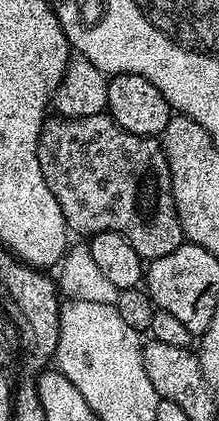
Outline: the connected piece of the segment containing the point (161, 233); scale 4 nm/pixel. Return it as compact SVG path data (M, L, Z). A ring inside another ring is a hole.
M54 114L42 126L42 133L38 139L38 157L40 158L40 170L44 174L44 182L48 182L48 190L52 190L52 198L56 198L56 202L60 202L60 214L64 214L64 222L71 233L79 232L82 235L79 237L89 238L101 232L115 232L124 237L132 246L132 250L136 250L136 254L146 262L156 258L164 258L164 254L172 254L172 250L176 250L183 244L184 237L176 210L176 202L172 194L172 182L166 161L166 152L155 137L132 134L120 127L108 114L89 116L88 118L68 118Z

